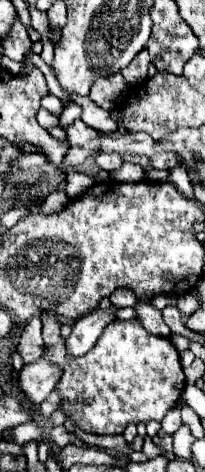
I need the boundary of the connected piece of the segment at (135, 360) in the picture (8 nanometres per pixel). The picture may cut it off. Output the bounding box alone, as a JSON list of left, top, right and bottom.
[42,316,186,434]

